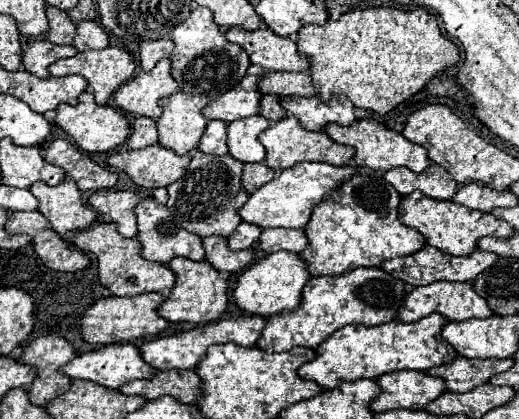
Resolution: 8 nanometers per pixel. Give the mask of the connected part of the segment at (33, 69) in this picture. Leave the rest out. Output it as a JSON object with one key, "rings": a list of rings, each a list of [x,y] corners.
{"rings":[[[32,40],[24,44],[24,52],[22,52],[22,64],[24,70],[38,76],[38,78],[46,78],[48,74],[48,66],[60,58],[70,58],[76,56],[78,50],[74,46],[56,46],[50,40]]]}

